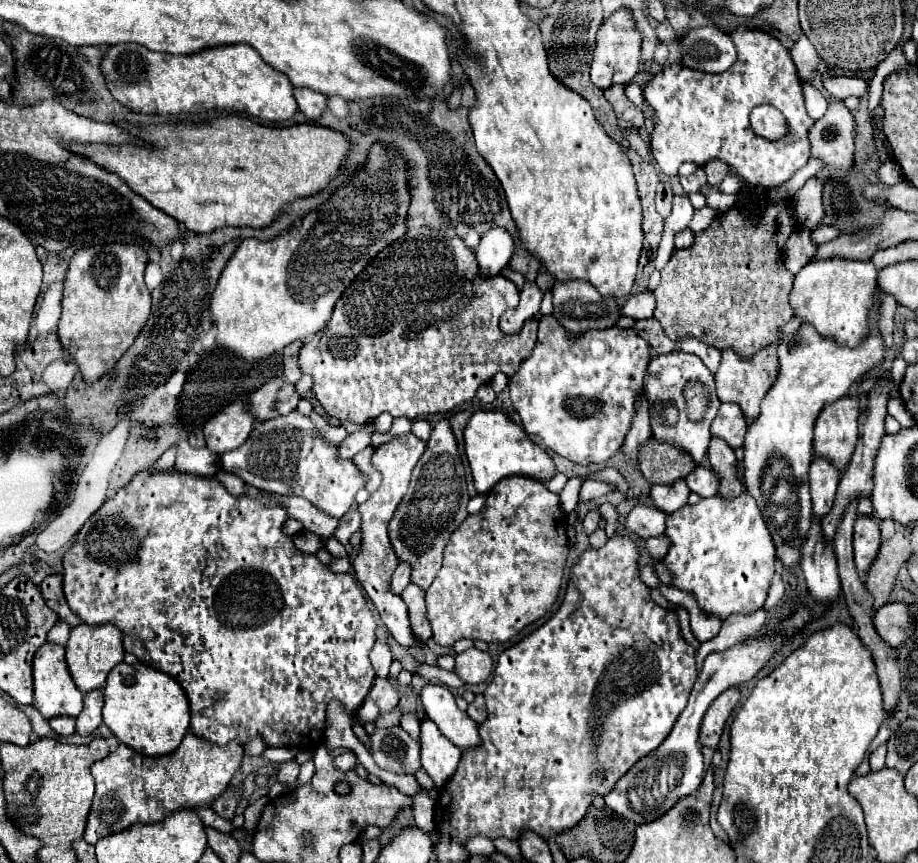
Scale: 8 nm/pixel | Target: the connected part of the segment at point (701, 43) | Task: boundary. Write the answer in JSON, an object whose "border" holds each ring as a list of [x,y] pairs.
{"border":[[[713,25],[689,29],[679,39],[679,47],[679,63],[703,73],[723,73],[737,61],[731,37]]]}

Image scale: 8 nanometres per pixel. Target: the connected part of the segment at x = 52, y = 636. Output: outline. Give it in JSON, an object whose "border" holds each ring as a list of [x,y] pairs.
{"border":[[[57,621],[55,627],[47,635],[47,641],[49,643],[57,643],[57,645],[65,645],[67,639],[69,639],[69,631],[71,631],[69,625],[65,625],[63,621]]]}

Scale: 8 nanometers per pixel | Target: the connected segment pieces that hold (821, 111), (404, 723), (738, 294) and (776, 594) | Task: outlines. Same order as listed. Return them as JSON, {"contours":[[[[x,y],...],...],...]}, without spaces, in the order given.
{"contours":[[[[803,83],[803,93],[805,93],[805,105],[807,105],[809,115],[813,119],[819,119],[821,115],[825,115],[827,99],[813,85],[809,85],[809,83]]],[[[405,713],[403,717],[401,717],[401,721],[399,721],[399,725],[411,735],[411,737],[419,737],[419,717],[417,717],[417,713]]],[[[753,189],[753,201],[749,207],[735,201],[731,209],[719,213],[705,231],[695,235],[695,243],[689,249],[673,253],[671,261],[661,271],[661,283],[655,291],[657,307],[653,317],[671,339],[693,335],[719,351],[731,347],[741,357],[751,357],[765,345],[771,345],[777,341],[781,327],[793,317],[793,309],[789,305],[793,273],[783,265],[783,247],[795,229],[797,215],[789,201],[771,201],[767,189]]],[[[776,573],[771,581],[771,585],[763,608],[766,611],[769,611],[773,607],[776,607],[779,604],[779,601],[781,601],[783,598],[784,592],[784,582],[781,576]]]]}

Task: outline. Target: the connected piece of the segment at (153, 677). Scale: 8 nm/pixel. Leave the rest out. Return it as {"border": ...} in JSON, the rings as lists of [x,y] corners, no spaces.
{"border":[[[119,663],[107,677],[103,723],[115,737],[141,755],[167,755],[175,751],[189,731],[189,701],[173,677],[143,663]]]}

